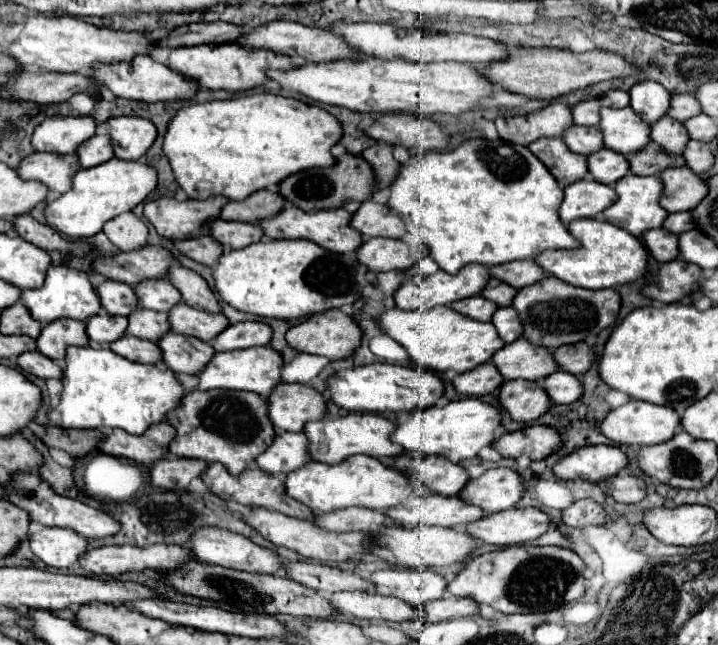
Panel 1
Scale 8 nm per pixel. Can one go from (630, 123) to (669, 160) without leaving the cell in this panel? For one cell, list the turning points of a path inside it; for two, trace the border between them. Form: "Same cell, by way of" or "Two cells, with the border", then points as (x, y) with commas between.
Two cells, with the border (625, 155), (641, 150), (642, 148), (644, 148), (644, 146), (647, 146), (651, 141)

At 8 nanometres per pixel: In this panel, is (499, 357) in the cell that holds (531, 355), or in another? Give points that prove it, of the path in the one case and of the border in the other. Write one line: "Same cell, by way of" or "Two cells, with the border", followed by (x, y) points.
Same cell, by way of (515, 353)

